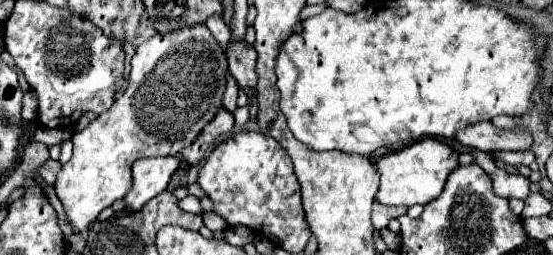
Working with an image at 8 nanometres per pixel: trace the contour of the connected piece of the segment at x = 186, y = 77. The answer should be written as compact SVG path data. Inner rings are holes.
M205 22L171 30L167 34L155 34L137 48L131 58L131 74L125 92L121 98L115 98L113 106L99 114L85 130L73 134L73 156L67 164L63 164L53 186L75 232L85 232L103 208L121 200L131 190L131 166L135 160L151 156L177 156L183 148L195 142L195 138L223 106L227 70L227 52L215 40Z

